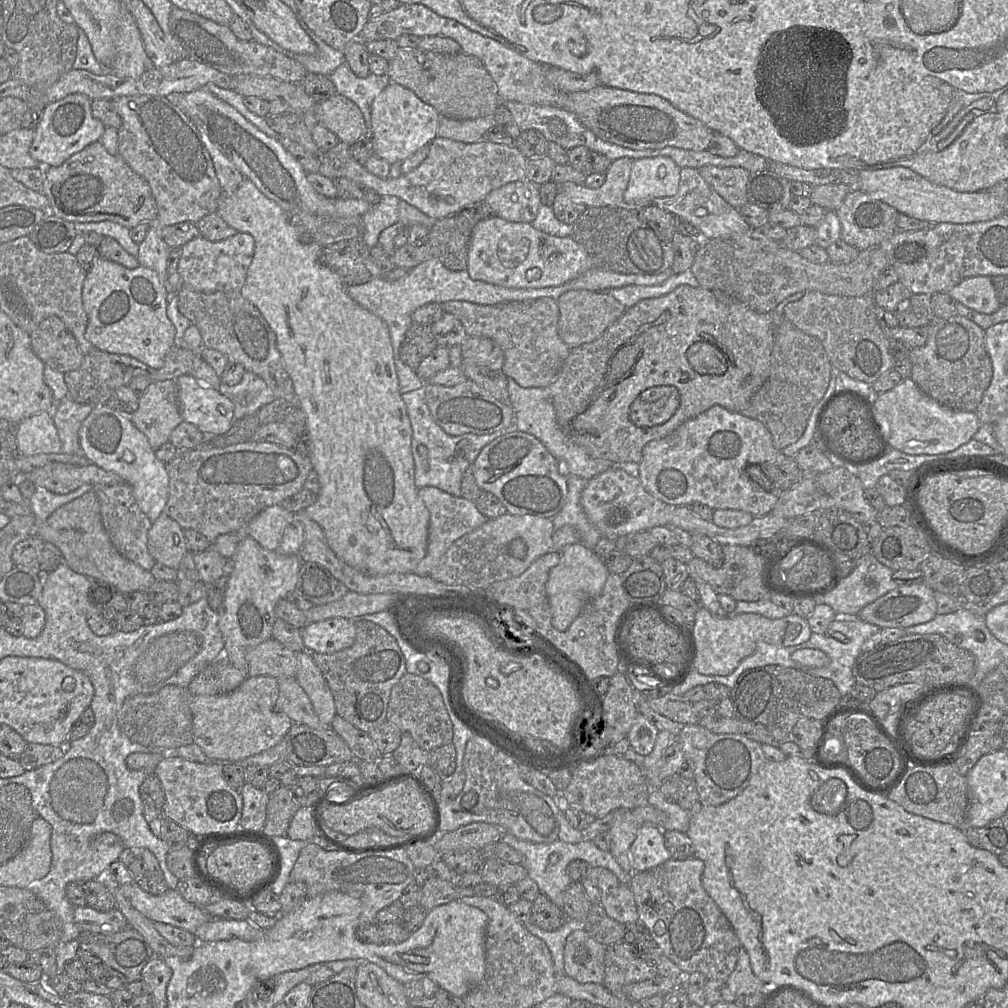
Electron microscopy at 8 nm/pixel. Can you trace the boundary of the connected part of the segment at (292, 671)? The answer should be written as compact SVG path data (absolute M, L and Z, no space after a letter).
M272 637L251 648L246 654L246 660L248 676L296 676L296 652Z

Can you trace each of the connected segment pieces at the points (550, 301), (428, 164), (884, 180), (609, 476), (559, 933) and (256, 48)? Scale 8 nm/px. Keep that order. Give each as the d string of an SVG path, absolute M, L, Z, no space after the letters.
M544 297L492 305L451 300L441 305L444 312L461 321L468 336L490 338L501 347L505 356L502 372L522 387L546 388L551 385L570 354L571 348L558 333L557 299Z
M437 136L429 144L429 154L425 160L414 170L399 176L380 178L371 174L362 164L350 159L345 166L344 177L359 182L372 189L380 196L396 196L408 204L416 207L434 220L445 218L459 213L466 207L484 201L493 190L502 186L526 179L527 158L512 144L504 145L483 140L474 143L464 143Z
M902 166L862 170L856 188L881 200L899 213L933 223L967 224L988 221L1005 213L1001 199L988 191L959 192L932 183L915 171Z
M613 466L588 481L581 494L581 504L587 519L602 537L616 540L620 536L649 531L656 526L669 526L677 506L650 495L642 486L633 467Z
M569 918L566 919L564 924L555 931L545 931L536 925L524 924L536 937L540 938L547 945L553 959L553 967L556 974L566 974L564 968L564 946L567 937L577 928L579 925Z
M174 7L169 16L169 28L173 38L185 50L187 59L208 65L233 77L273 76L287 82L300 82L308 73L289 53L276 51L254 40L240 40L228 25L218 24L187 10Z

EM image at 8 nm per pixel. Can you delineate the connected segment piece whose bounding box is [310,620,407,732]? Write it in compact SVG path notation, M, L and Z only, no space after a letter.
M354 620L356 639L352 646L334 653L310 651L333 695L336 714L368 732L386 721L392 687L407 673L405 658L393 636L368 620Z

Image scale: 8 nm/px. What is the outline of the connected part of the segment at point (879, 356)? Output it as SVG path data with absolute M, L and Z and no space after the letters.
M810 291L799 300L788 303L783 317L821 342L832 367L854 379L873 384L895 364L890 353L890 339L877 320L875 306L874 294L850 297Z

